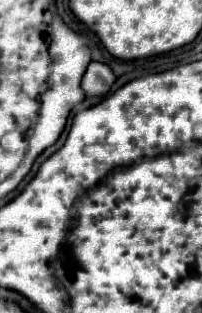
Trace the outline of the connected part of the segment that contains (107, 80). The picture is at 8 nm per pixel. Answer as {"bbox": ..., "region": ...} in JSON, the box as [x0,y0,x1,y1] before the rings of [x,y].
{"bbox":[83,63,115,97],"region":[[[91,63],[83,75],[83,91],[87,97],[105,95],[115,81],[113,71],[105,63]]]}

